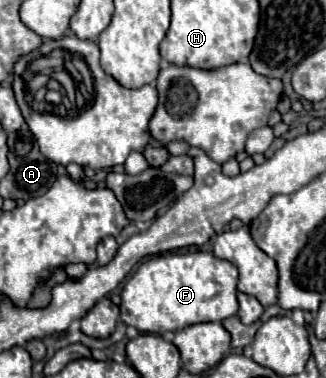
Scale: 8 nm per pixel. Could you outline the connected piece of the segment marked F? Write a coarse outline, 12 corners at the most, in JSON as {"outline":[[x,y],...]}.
{"outline":[[206,251],[140,263],[120,319],[142,333],[236,315],[238,269]]}

